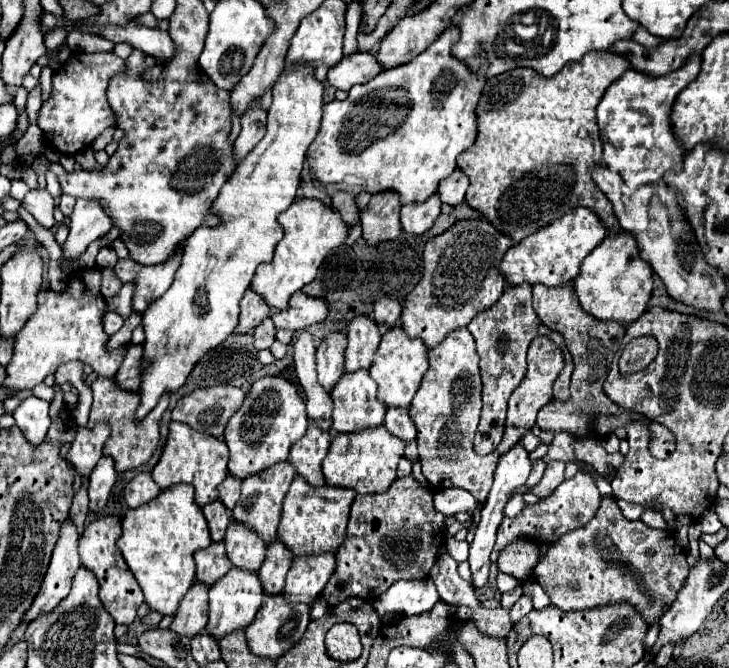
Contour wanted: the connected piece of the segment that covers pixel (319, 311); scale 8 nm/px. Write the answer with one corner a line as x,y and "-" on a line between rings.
297,292
289,300
289,308
285,312
271,314
271,318
275,322
275,328
299,332
305,330
307,326
323,322
327,314
329,314
329,306
323,302
323,298
313,298
303,292

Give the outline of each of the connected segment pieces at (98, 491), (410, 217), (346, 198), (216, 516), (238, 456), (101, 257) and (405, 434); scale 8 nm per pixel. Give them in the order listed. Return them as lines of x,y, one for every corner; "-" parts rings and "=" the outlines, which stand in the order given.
103,456
101,462
97,462
95,470
91,472
89,478
89,512
99,512
105,508
109,492
115,484
115,466
113,466
113,458
=
433,194
423,204
401,208
401,228
409,234
417,234
417,236
425,234
433,226
439,214
441,214
441,200
437,198
437,194
=
335,192
331,206
333,206
333,210
337,210
341,214
345,226
353,228
359,222
359,210
355,206
355,200
347,192
=
219,500
211,502
207,506
203,506
203,514
207,518
209,524
209,532
211,532
211,540
213,542
221,542
225,536
225,530
231,522
231,510
227,510
=
267,376
263,380
257,380
253,384
251,392
247,394
243,406
231,416
231,420
225,428
225,444
229,446
229,452
231,452
229,464
227,464
229,474
233,474
233,478
245,480
253,474
259,474
261,470
267,470
275,462
287,460
291,444
295,444
305,434
305,430
307,430
307,414
305,414
305,402
303,402
299,390
281,376
=
101,248
97,254
97,266
99,268
113,268
113,264
117,262
117,254
111,248
=
389,408
383,424
393,436
401,438
405,444
415,440
417,430
415,430
415,424
413,424
407,408

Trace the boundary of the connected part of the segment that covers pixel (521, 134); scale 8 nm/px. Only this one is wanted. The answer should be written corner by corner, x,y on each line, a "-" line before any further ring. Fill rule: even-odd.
589,52
589,54
585,54
585,58
583,58
581,62
569,62
569,64
565,64
563,70
557,72
553,78
545,78
545,76
537,74
537,72
531,70
531,68
515,68
515,70
509,70
509,72
505,72
505,74
499,74
499,76
489,78
489,80
485,82
483,92
481,92
481,98
479,98
479,102
477,102
477,140
475,140
475,144
473,144
469,150
465,150
465,154
461,154
461,158
457,158
457,168
459,168
465,176
469,176
469,182
471,182
469,188
467,188
467,194
465,194
465,202
467,202
471,208
475,208
475,210
479,210
481,214
485,214
485,218
487,218
501,234
509,236
509,238
513,240
513,244
517,244
517,242
521,242
523,238
527,238
529,234
541,230
541,226
547,226
549,222
555,222
557,218
561,218
561,214
565,214
565,212
569,212
569,210
573,210
573,208
577,208
577,206
585,206
585,208
593,210
593,212
599,216
601,224
603,224
609,232
621,232
619,222
617,222
617,218
615,218
615,214
613,214
613,208
609,206
609,200
605,198
605,194
601,194
601,190
597,190
597,186
595,186
593,180
591,180
591,174
593,174
595,166
601,164
601,152
603,152
603,146
601,146
601,140
599,140
599,128
597,128
597,120
595,120
595,108
597,108
601,96
605,94
605,90
607,90
617,78
621,78
621,74
627,72
627,70
629,70
629,62
627,62
623,56
619,56
619,54

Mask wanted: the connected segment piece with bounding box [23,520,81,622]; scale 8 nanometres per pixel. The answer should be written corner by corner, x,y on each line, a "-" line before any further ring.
67,520
61,528
59,542
55,546
49,570
43,578
41,590
37,592
37,598
33,600
33,606
25,612
25,622
31,622
33,618
53,610
71,590
71,580
75,572
81,568
79,562
79,540
77,540
77,530
71,520

